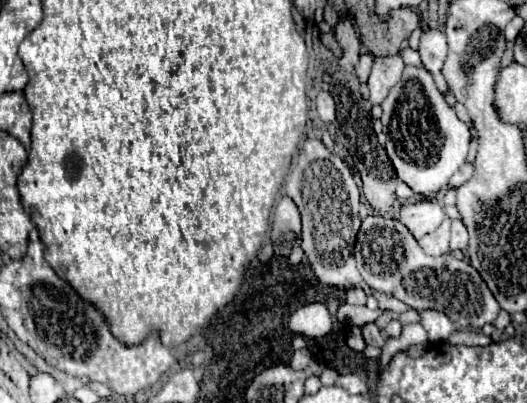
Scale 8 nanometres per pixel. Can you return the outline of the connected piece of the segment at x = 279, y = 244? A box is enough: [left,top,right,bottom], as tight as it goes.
[270,195,300,257]

